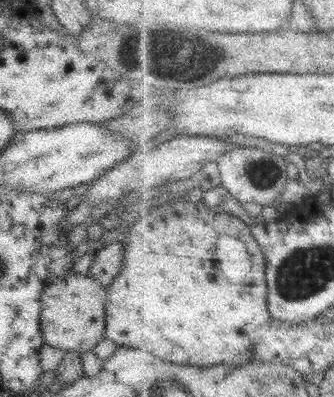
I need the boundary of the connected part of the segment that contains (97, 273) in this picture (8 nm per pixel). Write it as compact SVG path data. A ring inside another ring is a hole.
M118 235L112 237L111 243L106 248L101 245L98 247L88 272L95 278L97 284L108 287L115 279L123 263L123 249L124 244Z

